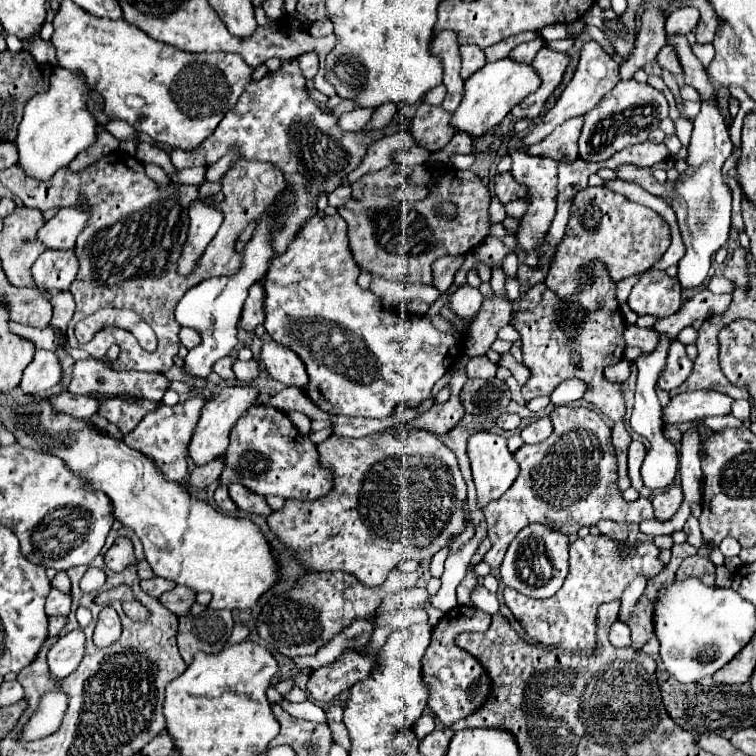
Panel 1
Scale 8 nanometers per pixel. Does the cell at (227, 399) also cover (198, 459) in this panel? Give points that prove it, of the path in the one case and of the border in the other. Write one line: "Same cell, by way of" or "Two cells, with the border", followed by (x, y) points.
Same cell, by way of (210, 429)

